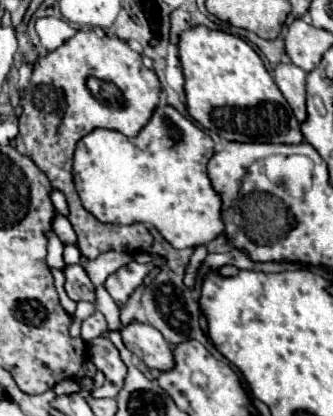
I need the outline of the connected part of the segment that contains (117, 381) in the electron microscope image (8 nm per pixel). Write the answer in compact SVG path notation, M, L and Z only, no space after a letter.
M106 336L92 340L90 342L90 360L106 376L104 386L93 389L92 396L94 398L104 398L104 396L116 398L116 394L120 392L120 388L124 386L124 380L126 380L126 364L120 360L116 346Z

